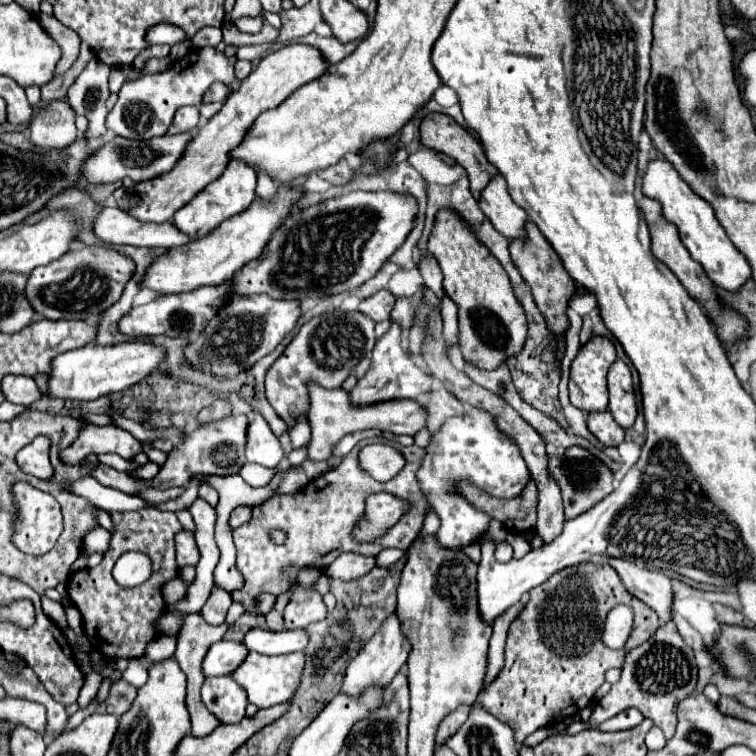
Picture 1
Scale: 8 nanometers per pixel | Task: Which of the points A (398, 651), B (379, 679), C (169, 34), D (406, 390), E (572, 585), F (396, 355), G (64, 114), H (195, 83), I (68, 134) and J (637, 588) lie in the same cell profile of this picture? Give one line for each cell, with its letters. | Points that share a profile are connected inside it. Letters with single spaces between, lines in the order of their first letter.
A B
C
D F
E
G I
H
J

